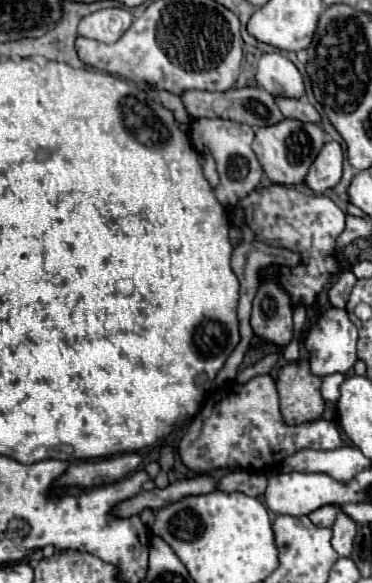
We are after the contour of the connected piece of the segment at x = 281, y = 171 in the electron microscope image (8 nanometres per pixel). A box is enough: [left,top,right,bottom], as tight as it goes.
[253,120,325,186]

